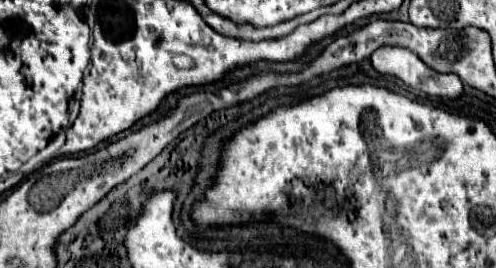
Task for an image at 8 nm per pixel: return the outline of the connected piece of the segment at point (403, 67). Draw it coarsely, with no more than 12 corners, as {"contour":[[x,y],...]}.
{"contour":[[380,47],[370,57],[392,75],[428,97],[458,99],[458,75],[424,67],[412,51]]}

